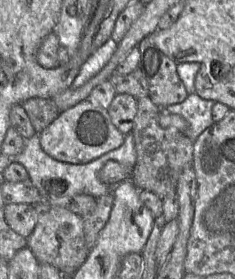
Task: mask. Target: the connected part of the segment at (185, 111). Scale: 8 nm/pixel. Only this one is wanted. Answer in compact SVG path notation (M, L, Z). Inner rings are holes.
M194 93L188 95L182 103L162 109L183 117L188 123L185 135L194 141L204 130L214 124L212 107L215 103L215 101L204 100Z

